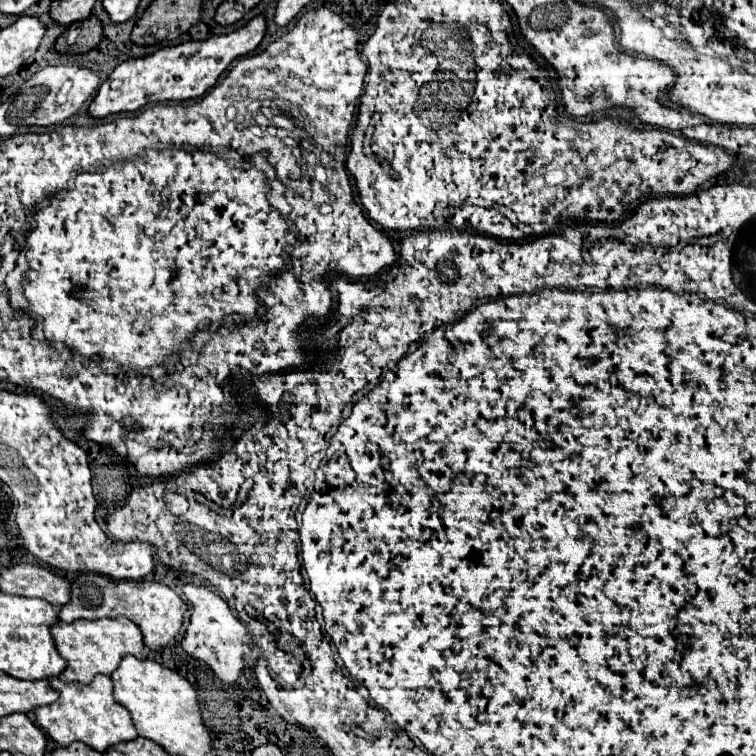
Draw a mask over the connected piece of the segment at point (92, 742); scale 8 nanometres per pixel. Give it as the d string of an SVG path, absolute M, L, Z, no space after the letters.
M97 676L91 684L79 684L79 682L61 682L59 678L49 678L51 686L61 694L59 700L55 700L49 706L41 706L35 710L39 726L59 744L69 746L73 742L83 742L85 746L105 752L113 744L129 742L137 738L137 730L131 722L129 710L115 702L113 698L113 684L109 676Z

